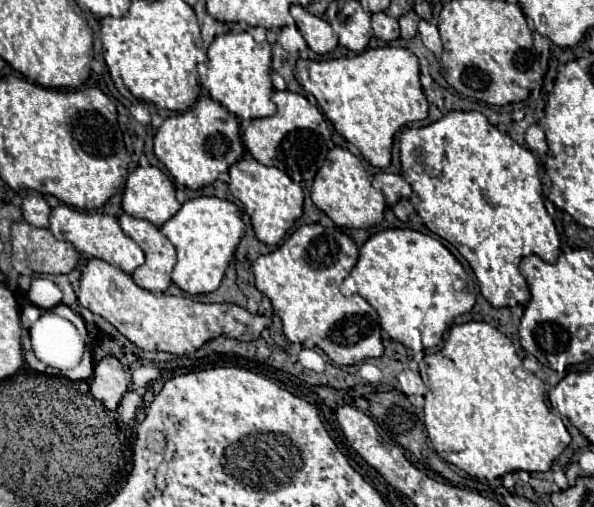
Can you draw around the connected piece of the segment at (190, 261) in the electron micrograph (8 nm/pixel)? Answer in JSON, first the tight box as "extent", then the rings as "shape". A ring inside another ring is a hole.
{"extent":[161,196,245,294],"shape":[[[199,196],[187,200],[181,210],[161,226],[161,232],[177,248],[177,264],[173,268],[173,282],[189,294],[205,294],[219,288],[227,264],[241,242],[245,224],[241,220],[241,210],[229,200],[215,196]]]}

